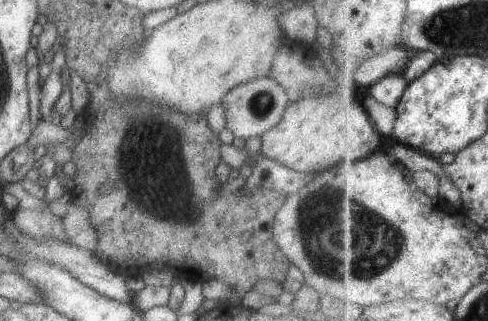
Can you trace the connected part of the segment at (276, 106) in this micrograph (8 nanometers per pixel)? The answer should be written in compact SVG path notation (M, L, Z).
M270 76L249 80L235 86L222 96L221 106L224 110L225 127L232 132L234 137L242 138L242 140L254 136L260 137L262 132L278 124L288 102L284 90Z

